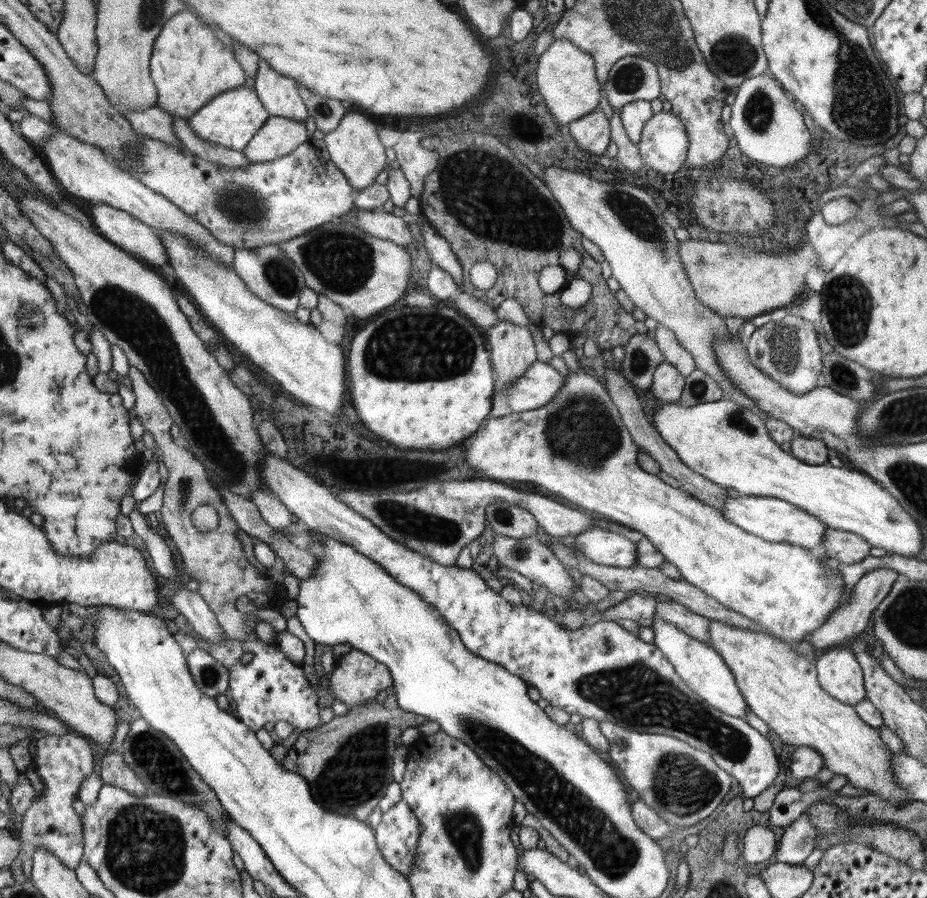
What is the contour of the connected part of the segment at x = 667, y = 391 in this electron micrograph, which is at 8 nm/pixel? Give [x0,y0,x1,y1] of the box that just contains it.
[652,361,685,406]

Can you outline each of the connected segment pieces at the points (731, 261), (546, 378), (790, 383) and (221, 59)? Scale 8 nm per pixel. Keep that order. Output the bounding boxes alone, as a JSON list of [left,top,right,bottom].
[[678,239,820,320],[497,362,565,413],[746,314,822,395],[149,12,247,120]]

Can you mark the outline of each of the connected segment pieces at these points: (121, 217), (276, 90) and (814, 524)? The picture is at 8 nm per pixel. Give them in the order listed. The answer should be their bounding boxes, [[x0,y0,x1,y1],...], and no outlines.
[[91,203,169,266],[254,58,309,122],[718,495,826,550]]

